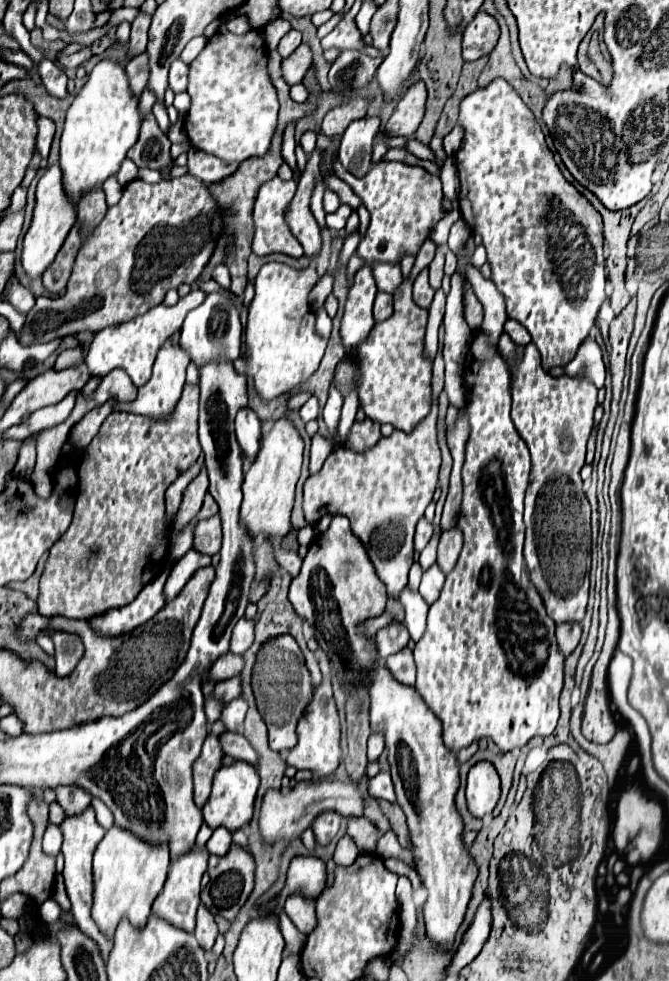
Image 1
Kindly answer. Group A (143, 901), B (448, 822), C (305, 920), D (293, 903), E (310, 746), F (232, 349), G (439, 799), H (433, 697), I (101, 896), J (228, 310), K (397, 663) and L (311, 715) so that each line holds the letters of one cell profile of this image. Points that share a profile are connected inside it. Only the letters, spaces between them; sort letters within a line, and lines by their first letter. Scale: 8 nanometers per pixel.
A I
B G
C D
E L
F J
H
K

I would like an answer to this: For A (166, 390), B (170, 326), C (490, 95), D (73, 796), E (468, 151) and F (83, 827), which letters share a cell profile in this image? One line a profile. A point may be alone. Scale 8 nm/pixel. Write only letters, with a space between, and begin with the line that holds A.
A
B
C E
D
F

